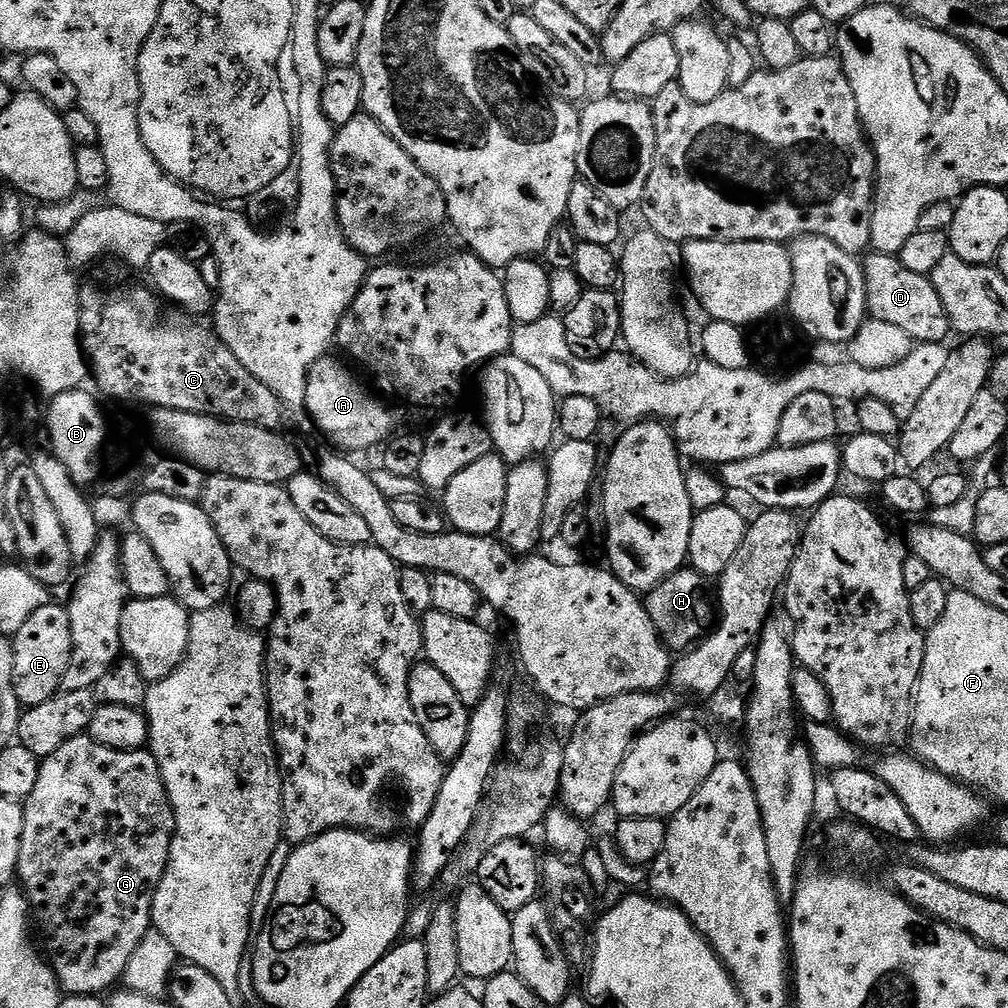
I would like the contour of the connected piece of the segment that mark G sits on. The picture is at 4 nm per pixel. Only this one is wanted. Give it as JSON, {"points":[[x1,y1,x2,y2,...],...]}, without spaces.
{"points":[[75,736,70,742,58,746,54,754,43,757,40,760,40,769,34,788,27,799,23,801,24,825,22,826,22,846,18,850,18,884,28,899,31,919,34,928,40,931,44,939,43,951,46,959,52,965,52,972,56,975,56,982,69,996,95,996,104,994,113,986,121,983,126,966,138,950,142,938,152,928,152,903,154,894,162,882,162,874,168,865,168,855,172,839,176,833,174,822,174,810,170,806,170,798,166,786,162,782,162,774,158,762,152,757,151,751,127,752,126,750,110,750,108,746,102,746,94,742,89,736]]}

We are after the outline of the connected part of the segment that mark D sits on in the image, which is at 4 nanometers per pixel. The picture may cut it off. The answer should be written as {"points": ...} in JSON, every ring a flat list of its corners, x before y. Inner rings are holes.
{"points":[[873,251,862,260,864,289,868,295,868,316,904,330,914,342,939,344,950,336,948,315,931,279,902,266,899,255]]}

